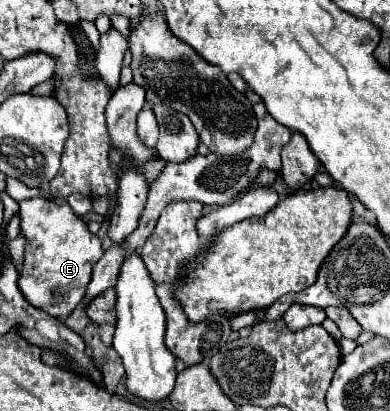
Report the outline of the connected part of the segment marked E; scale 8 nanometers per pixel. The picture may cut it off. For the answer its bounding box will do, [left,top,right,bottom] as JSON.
[17,196,103,318]

